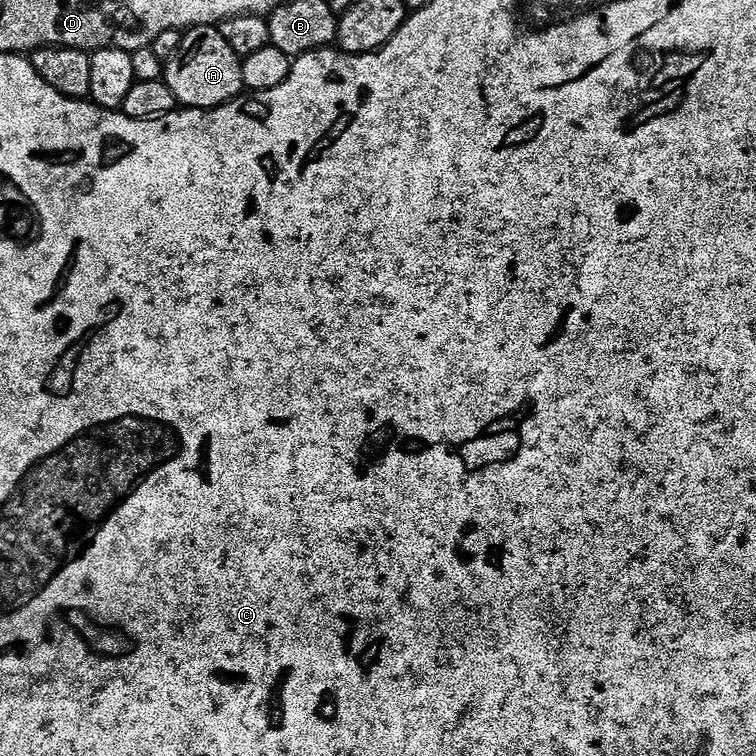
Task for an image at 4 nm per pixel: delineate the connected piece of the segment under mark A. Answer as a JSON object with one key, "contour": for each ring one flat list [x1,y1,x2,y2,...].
{"contour":[[215,24,187,29,181,35,178,50,166,61,162,79,174,90,177,105,185,108,219,108,245,91,242,82,242,58,230,50]]}

